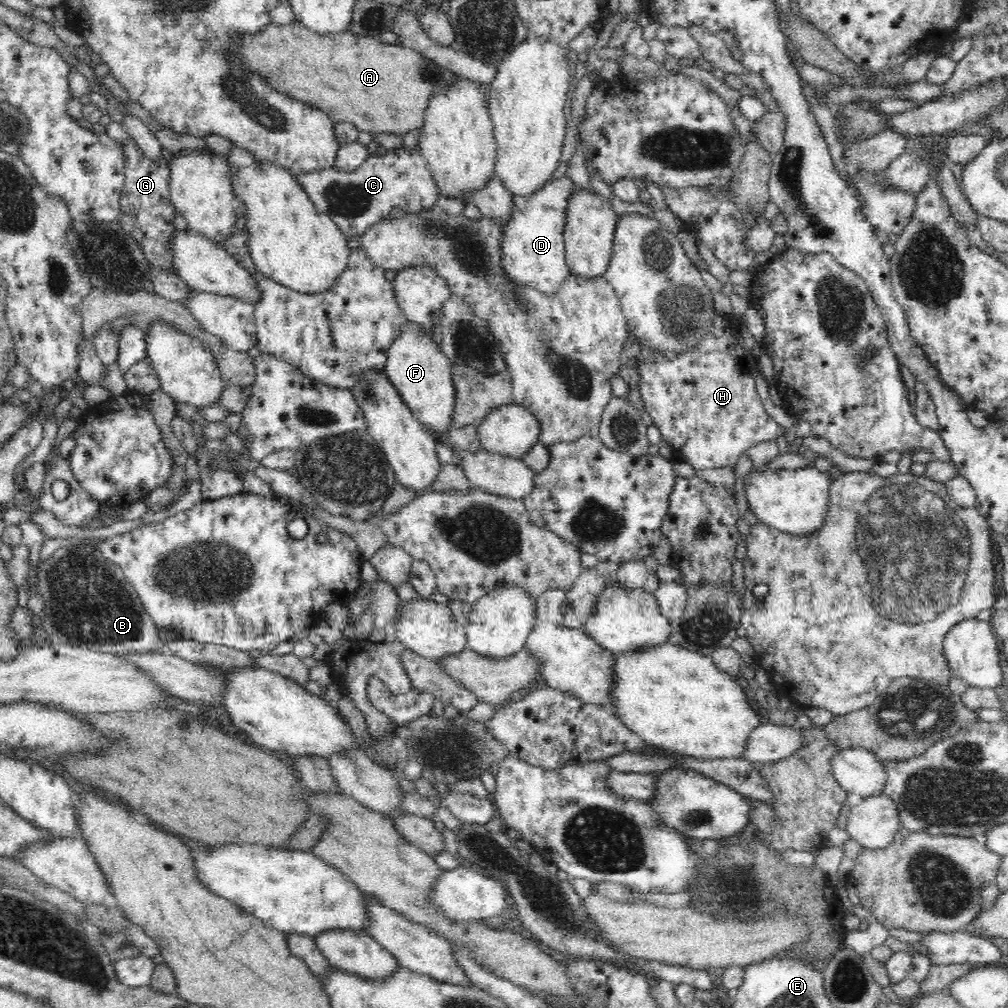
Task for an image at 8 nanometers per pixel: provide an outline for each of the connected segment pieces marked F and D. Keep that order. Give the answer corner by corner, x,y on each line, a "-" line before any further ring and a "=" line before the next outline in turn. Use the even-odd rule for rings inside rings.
406,322
400,338
394,340
386,358
387,378
400,393
412,414
436,436
451,430
456,412
456,385
452,377
453,365
431,335
421,330
420,324
=
562,176
542,188
535,196
524,200
514,197
515,207
513,220
505,225
503,232
505,240
502,241
502,268
506,269
506,275
514,279
516,283
526,283
534,287
556,294
558,287
571,275
567,260
565,259
565,229
567,228
568,206
573,195
579,190
576,182
570,176

